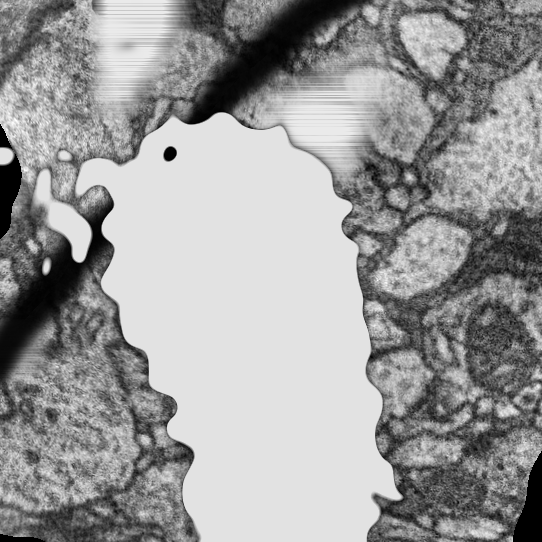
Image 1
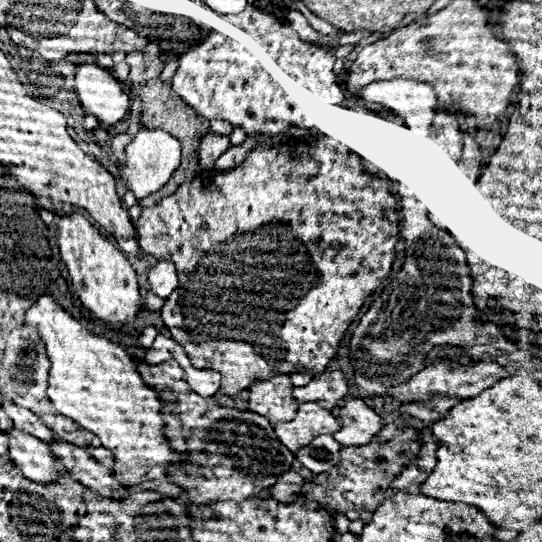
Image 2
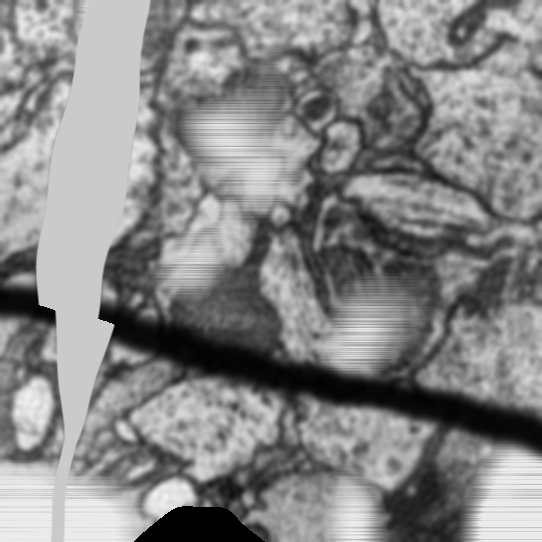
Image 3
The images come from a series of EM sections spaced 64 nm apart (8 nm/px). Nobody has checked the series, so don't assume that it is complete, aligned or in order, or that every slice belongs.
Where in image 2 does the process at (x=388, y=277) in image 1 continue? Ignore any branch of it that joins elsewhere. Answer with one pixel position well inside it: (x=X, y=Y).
(x=101, y=276)

